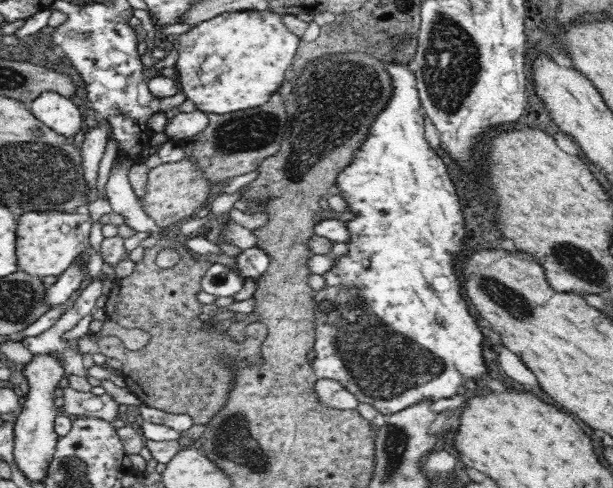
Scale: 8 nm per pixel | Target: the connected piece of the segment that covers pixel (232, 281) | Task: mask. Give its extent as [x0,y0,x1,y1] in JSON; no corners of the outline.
[200,263,245,297]

